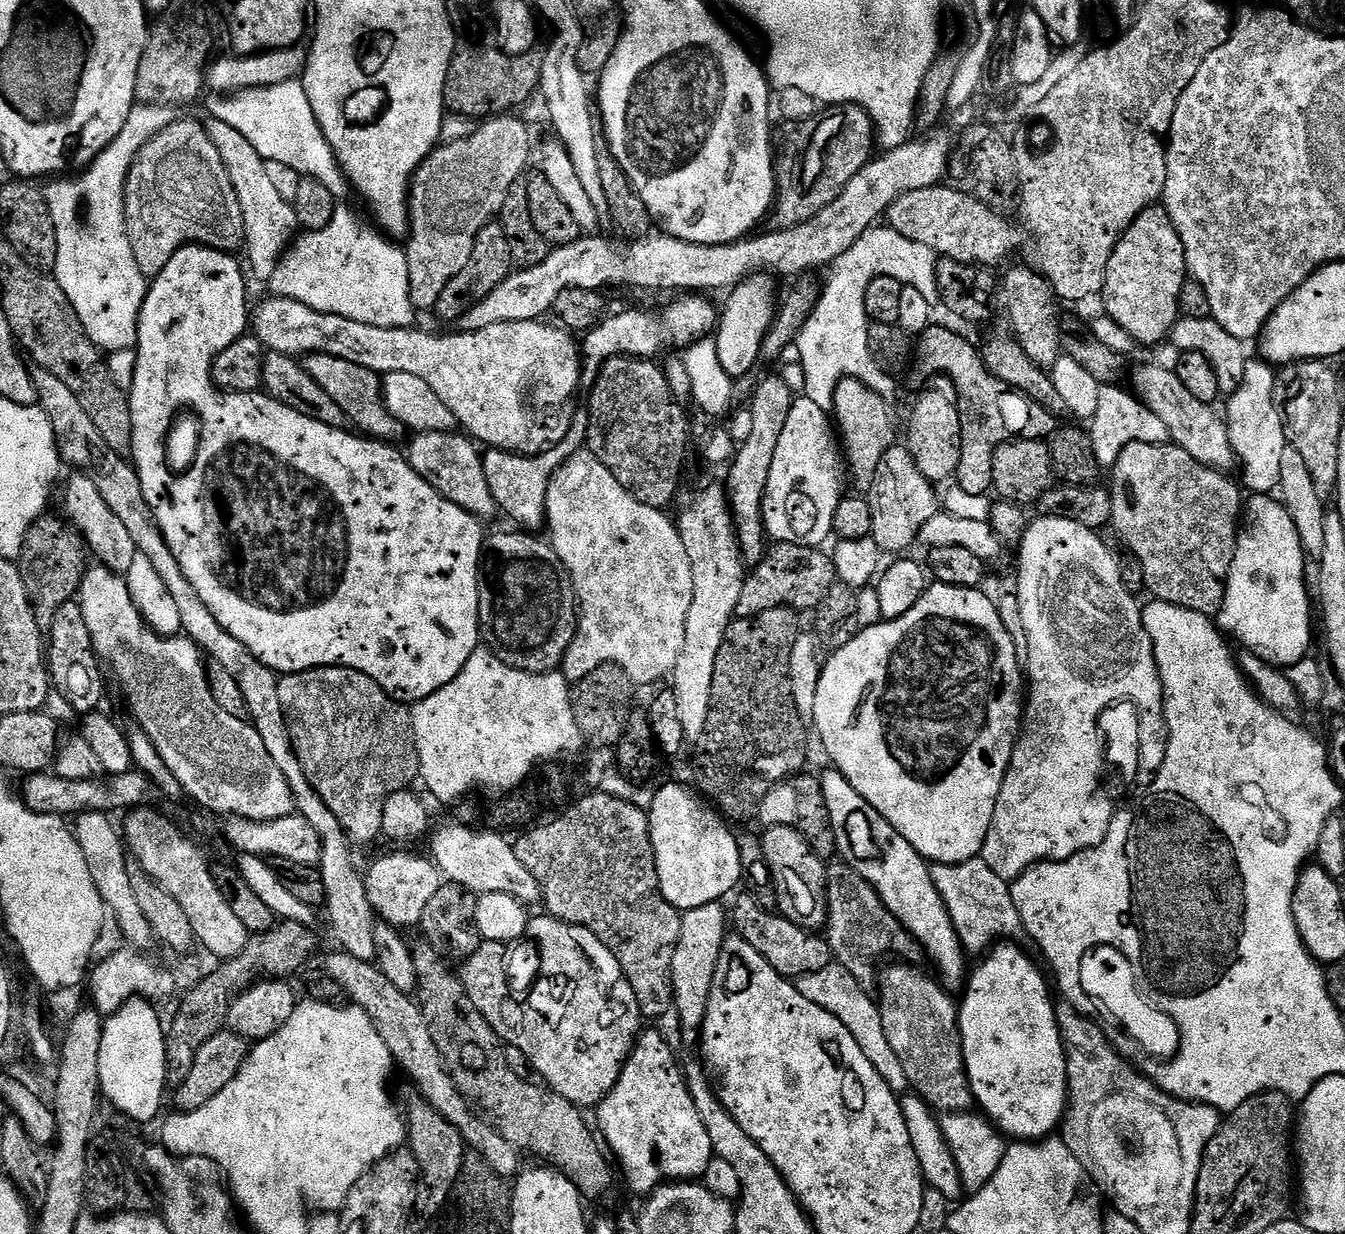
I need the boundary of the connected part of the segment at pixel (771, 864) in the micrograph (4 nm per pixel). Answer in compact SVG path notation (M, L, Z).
M791 824L767 829L763 833L762 843L773 885L779 889L776 894L779 911L798 926L809 930L823 929L828 922L828 870L825 861L804 841L799 828Z

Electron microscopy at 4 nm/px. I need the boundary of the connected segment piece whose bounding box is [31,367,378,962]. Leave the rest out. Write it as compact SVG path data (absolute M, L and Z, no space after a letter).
M33 367L31 373L34 386L40 395L39 407L46 410L56 431L56 445L60 451L61 461L65 465L73 464L73 469L88 474L101 491L107 505L114 510L114 514L118 514L119 519L126 526L127 533L134 540L138 552L150 558L154 570L158 570L162 582L166 582L166 588L170 590L174 602L178 605L178 612L182 614L183 635L193 640L200 647L201 652L211 657L215 663L226 666L226 670L234 674L234 682L238 682L242 696L246 698L247 717L252 727L258 730L262 742L266 742L266 750L270 750L270 758L274 758L274 766L278 766L278 770L286 774L286 782L296 803L295 811L303 816L306 822L310 822L310 826L314 826L314 830L320 835L318 867L326 886L328 920L332 923L332 932L336 935L337 942L340 943L337 945L354 958L375 961L378 955L374 930L378 922L368 901L364 876L352 861L354 848L348 835L344 833L344 827L340 825L338 818L334 818L330 806L326 806L326 802L318 798L314 786L310 786L302 770L302 762L298 762L298 754L294 750L286 726L286 718L282 714L282 702L278 699L277 673L258 658L254 658L254 654L250 654L250 650L246 650L246 646L242 646L242 642L238 642L234 634L226 631L216 621L214 614L210 614L210 610L206 610L202 598L198 598L198 590L194 590L186 574L182 574L182 566L178 566L178 558L174 558L164 537L164 531L156 525L156 516L142 494L142 486L135 467L125 457L110 450L110 446L106 446L106 438L98 434L98 426L94 426L86 410L82 410L82 405L78 403L78 398L74 398L70 386L66 386L66 382L58 382L58 378L54 378L54 374L50 374L44 368Z

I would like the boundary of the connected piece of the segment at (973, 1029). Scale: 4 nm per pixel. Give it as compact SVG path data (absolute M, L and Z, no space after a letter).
M1016 942L997 943L995 947L993 947L991 951L989 951L987 955L985 955L981 960L984 961L982 961L976 969L974 969L974 967L971 969L970 975L967 977L966 980L966 987L963 989L962 992L962 994L964 994L964 997L959 997L958 1000L958 1017L960 1020L960 1045L962 1046L962 1054L964 1055L964 1069L966 1070L966 1074L968 1075L968 1081L970 1082L972 1099L974 1101L975 1107L979 1109L979 1111L983 1113L983 1115L987 1117L988 1120L992 1122L992 1124L995 1125L997 1131L999 1131L1005 1137L1011 1138L1013 1141L1016 1142L1040 1142L1043 1141L1045 1138L1048 1138L1048 1135L1050 1135L1051 1132L1055 1130L1055 1128L1057 1131L1057 1129L1061 1127L1064 1113L1068 1106L1068 1063L1066 1062L1066 1058L1064 1057L1064 1043L1062 1042L1062 1038L1060 1037L1060 1024L1056 1020L1057 1005L1055 1003L1052 1004L1052 992L1050 989L1048 989L1048 984L1046 981L1044 981L1043 974L1040 973L1038 969L1036 969L1035 962L1032 961L1031 958L1028 957L1027 954L1019 948L1018 945L1016 945Z

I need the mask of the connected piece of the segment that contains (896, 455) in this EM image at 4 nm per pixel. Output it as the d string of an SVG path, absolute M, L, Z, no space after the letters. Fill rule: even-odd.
M893 446L891 450L882 458L882 462L878 462L878 470L874 474L874 482L871 488L867 489L866 499L870 510L872 511L872 540L878 542L881 553L898 552L894 554L904 554L908 547L919 541L922 526L926 526L926 522L930 522L930 518L934 518L938 511L936 505L937 489L922 474L922 470L918 470L918 466L914 462L914 458L910 455L907 447Z

